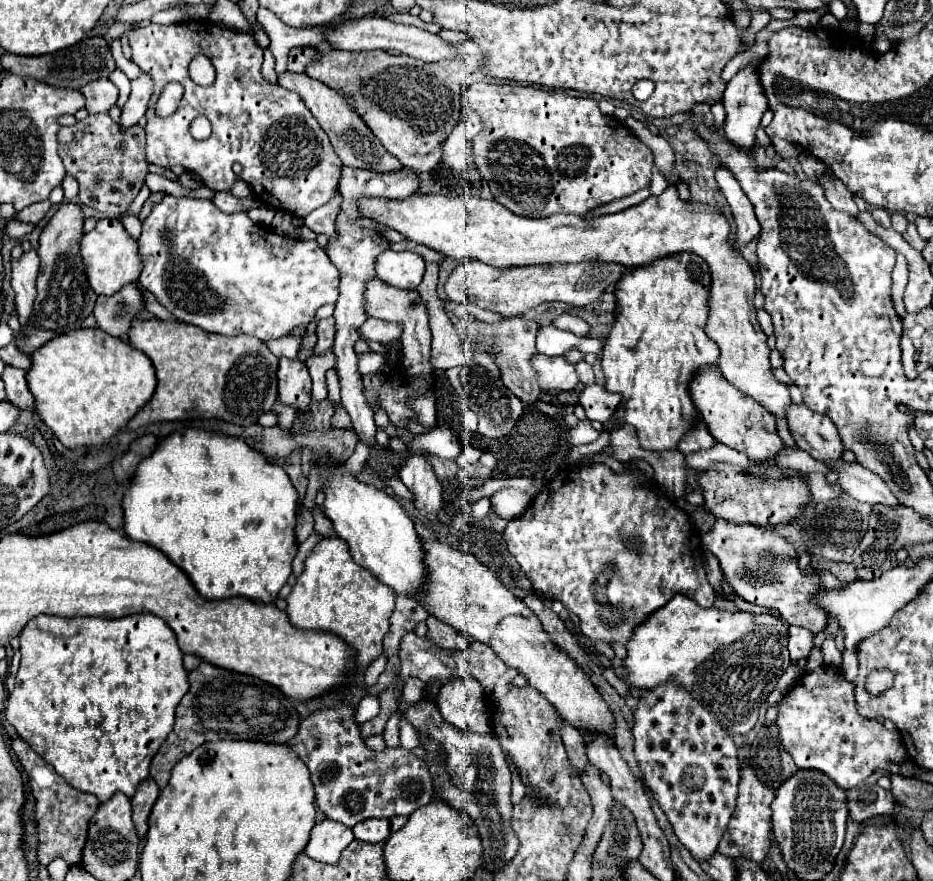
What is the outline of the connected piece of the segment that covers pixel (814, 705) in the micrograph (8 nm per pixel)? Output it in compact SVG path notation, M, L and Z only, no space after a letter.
M822 666L800 676L782 700L776 724L780 728L780 742L792 754L798 768L822 770L844 790L858 786L874 770L882 770L882 764L902 764L906 760L902 736L896 730L890 732L878 720L858 714L854 684L842 676L840 668Z

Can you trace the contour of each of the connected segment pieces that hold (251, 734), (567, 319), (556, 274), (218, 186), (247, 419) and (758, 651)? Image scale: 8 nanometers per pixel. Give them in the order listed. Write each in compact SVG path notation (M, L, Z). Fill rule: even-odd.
M202 662L196 670L192 670L188 674L188 682L190 690L176 708L174 730L168 734L166 742L160 746L150 764L150 776L156 780L160 790L168 786L174 764L204 742L250 740L288 744L298 730L300 716L292 698L288 698L268 682L218 668L210 662Z
M570 314L556 316L556 318L552 320L552 324L554 324L556 328L560 328L560 330L568 330L568 332L572 332L572 334L576 334L576 336L586 336L588 330L590 330L590 326L588 326L582 318L578 318L578 316L570 316Z
M464 262L460 264L446 280L444 294L446 300L458 304L472 304L478 308L492 310L506 318L522 316L528 310L544 302L566 302L572 306L588 306L594 304L602 292L616 284L624 274L626 268L620 272L622 266L610 266L604 262L582 262L574 266L517 266L512 268L496 268L484 262Z
M188 20L170 26L150 24L130 30L128 42L134 62L156 82L146 112L148 162L164 168L182 164L186 170L198 174L212 190L228 192L238 180L244 180L258 200L276 210L290 212L296 218L306 218L336 196L342 172L338 154L302 98L268 82L260 74L262 48L252 34L218 28L208 20ZM196 54L206 54L216 68L212 86L198 86L190 78L188 64ZM170 82L182 84L184 96L172 116L160 118L154 106L164 86ZM196 116L206 116L210 120L212 136L208 140L198 142L190 136L188 128ZM234 164L242 166L240 174L234 172Z
M138 320L130 330L130 344L144 352L154 368L158 386L152 400L130 420L128 428L136 430L146 424L164 420L190 420L190 418L220 418L238 426L252 426L258 418L272 408L278 398L278 358L268 350L266 342L254 336L220 336L206 332L192 324L176 324L162 320Z
M676 594L666 606L652 612L640 622L626 642L628 656L624 660L624 676L630 686L656 688L660 684L678 684L688 690L692 698L700 700L706 710L732 734L748 734L758 722L758 714L768 694L776 688L778 678L790 664L788 656L788 628L774 616L728 612L720 608L702 608L690 598Z

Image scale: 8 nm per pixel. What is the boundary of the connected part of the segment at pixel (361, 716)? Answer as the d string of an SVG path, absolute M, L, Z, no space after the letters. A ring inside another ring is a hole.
M366 694L360 704L358 704L358 712L356 712L356 718L358 722L366 722L366 720L372 720L380 714L380 700L378 696L372 696L372 694Z

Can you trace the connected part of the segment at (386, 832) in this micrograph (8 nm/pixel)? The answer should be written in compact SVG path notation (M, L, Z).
M366 820L364 824L356 824L352 828L354 836L360 842L378 842L386 840L390 836L390 822L388 820Z

